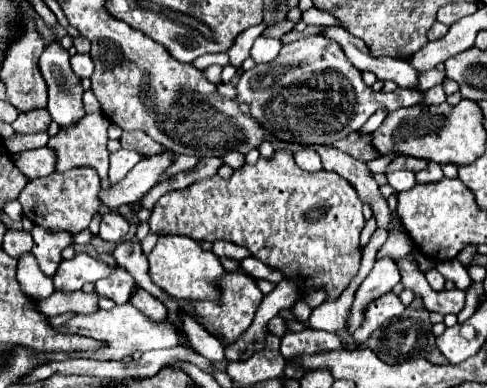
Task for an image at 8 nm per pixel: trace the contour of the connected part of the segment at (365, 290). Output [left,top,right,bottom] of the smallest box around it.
[346,258,400,336]

